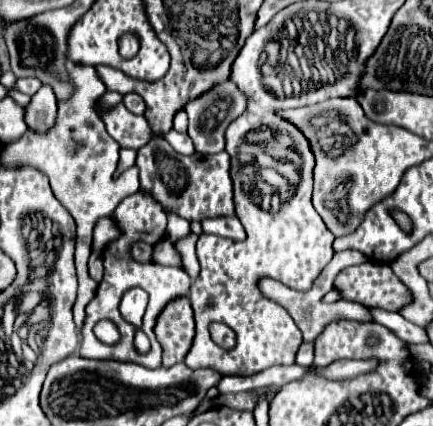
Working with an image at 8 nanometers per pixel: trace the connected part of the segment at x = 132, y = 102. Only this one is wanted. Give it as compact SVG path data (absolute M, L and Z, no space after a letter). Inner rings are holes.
M133 92L123 96L123 104L125 104L127 110L133 112L133 114L143 114L143 112L145 112L145 102L143 102L143 98L137 96L137 94L133 94Z

